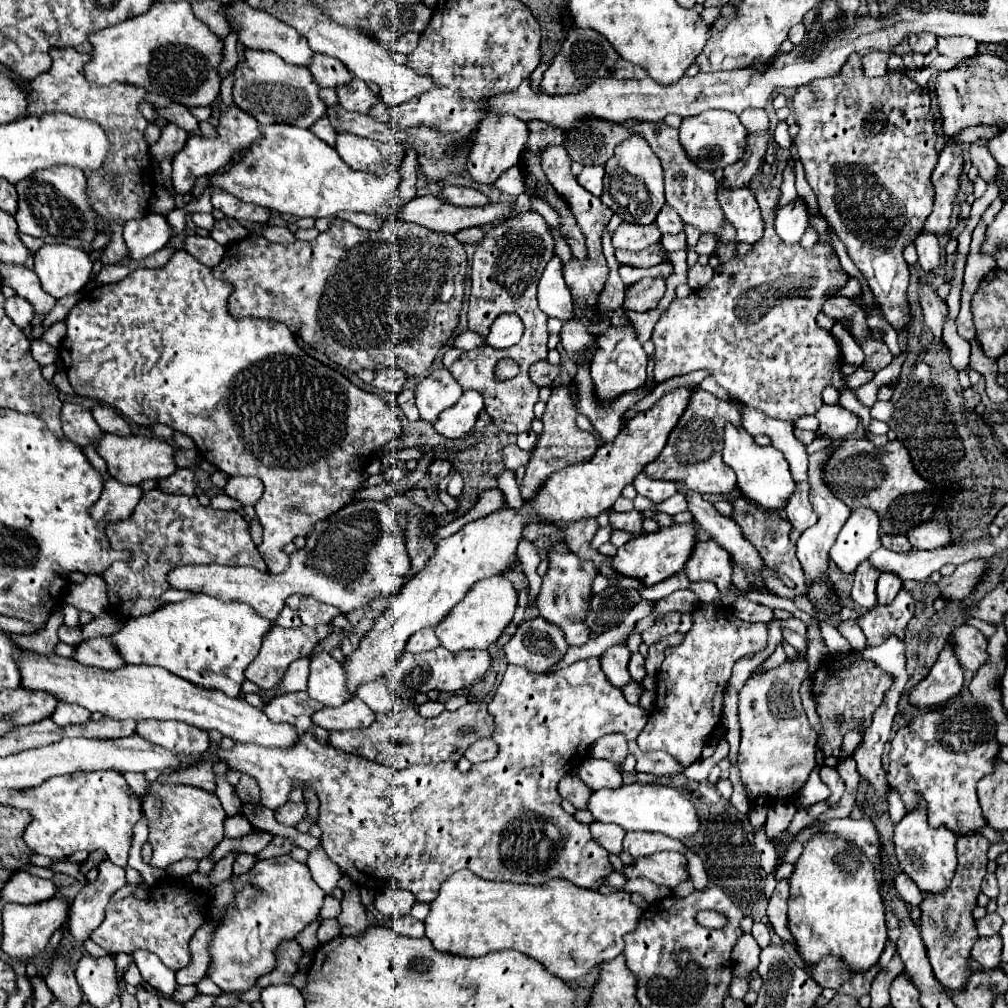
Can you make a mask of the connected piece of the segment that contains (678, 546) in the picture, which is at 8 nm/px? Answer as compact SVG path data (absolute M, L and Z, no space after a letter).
M691 523L661 527L657 533L633 537L629 543L619 547L617 555L613 557L613 571L623 577L633 577L641 581L645 587L651 587L675 573L681 573L695 543L697 543L697 537L695 537L695 527Z

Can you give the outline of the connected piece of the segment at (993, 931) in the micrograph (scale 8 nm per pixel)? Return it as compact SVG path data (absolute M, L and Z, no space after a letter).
M989 913L981 919L975 921L977 923L977 933L979 937L991 937L991 935L997 935L1001 925L1003 925L1003 919L997 915L997 913Z

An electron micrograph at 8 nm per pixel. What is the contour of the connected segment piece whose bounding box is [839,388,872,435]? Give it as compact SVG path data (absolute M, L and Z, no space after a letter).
M849 388L841 390L839 403L847 410L860 415L863 431L865 431L865 435L867 435L867 433L869 433L869 425L871 425L872 418L870 416L869 408L865 407L858 401L855 391Z

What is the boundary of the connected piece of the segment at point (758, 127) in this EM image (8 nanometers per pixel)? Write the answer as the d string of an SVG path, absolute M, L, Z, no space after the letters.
M747 109L739 115L739 119L747 131L763 131L769 127L769 119L767 119L765 109Z

